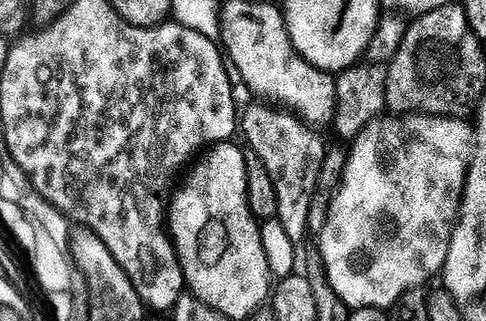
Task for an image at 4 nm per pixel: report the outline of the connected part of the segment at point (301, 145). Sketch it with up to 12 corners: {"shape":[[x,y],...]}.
{"shape":[[268,102],[242,112],[242,136],[274,182],[278,219],[308,232],[324,144]]}

